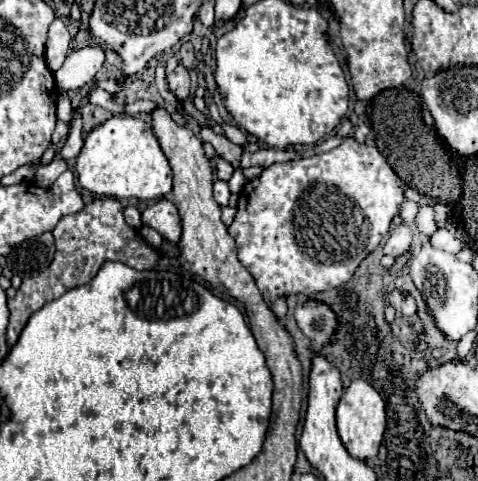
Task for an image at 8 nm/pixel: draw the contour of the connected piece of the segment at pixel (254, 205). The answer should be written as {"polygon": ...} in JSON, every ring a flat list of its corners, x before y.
{"polygon":[[352,137,328,153,274,163,260,177,248,181,240,191,238,213,228,233,236,241,240,263,254,277,264,301,270,303,278,295,314,295,346,283,362,259,388,233,390,221,404,199,400,183,376,147,362,145]]}

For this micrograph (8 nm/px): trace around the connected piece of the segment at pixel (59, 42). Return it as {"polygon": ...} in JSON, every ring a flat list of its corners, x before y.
{"polygon":[[54,19,54,23,50,25,50,31,48,31,46,53,44,53,46,63,52,73,58,71,60,65,64,63,68,49,70,49,70,33,62,19]]}

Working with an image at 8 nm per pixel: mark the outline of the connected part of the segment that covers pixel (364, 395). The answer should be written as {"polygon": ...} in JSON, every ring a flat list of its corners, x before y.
{"polygon":[[364,379,352,381,352,385,340,397,340,403,336,409,336,425,338,425,338,435,352,457,362,461,374,457,380,449,382,435,386,429,386,411,384,411,384,401,380,393]]}

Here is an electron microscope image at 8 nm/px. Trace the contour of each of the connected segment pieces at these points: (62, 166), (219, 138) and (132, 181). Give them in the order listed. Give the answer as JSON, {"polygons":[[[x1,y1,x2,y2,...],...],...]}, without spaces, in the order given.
{"polygons":[[[56,157,52,163,48,163,48,165,42,165,38,171,36,171,36,175,34,175,34,183,38,185,38,187,42,187,42,189,48,189,64,171,68,169,68,165,66,165,66,161,64,159,60,159,60,157]],[[201,127,201,139,210,143,217,152,217,155,228,161,234,168,240,165,243,149,233,144,225,135,217,135,211,128]],[[122,115,112,117,98,129,90,131,84,139,84,147,76,159,78,183,96,195,128,199,136,197,142,201,154,201,168,197,172,191,172,169,154,131,148,123,138,117]]]}

